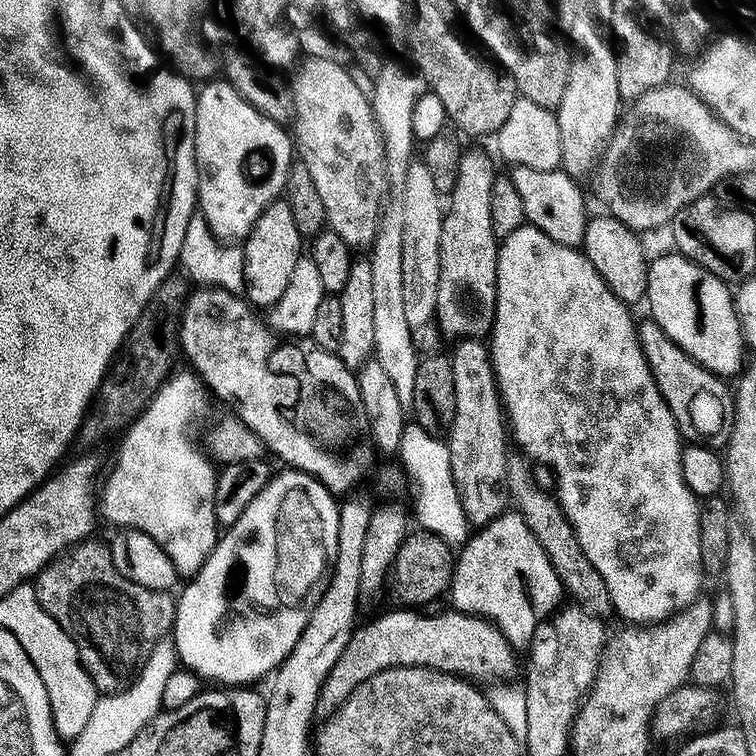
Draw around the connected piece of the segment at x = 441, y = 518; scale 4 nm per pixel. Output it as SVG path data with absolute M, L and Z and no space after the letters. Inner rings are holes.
M408 422L405 423L396 452L402 460L403 473L414 482L414 510L421 523L419 525L449 544L465 542L470 525L454 486L447 443L441 437L422 430L415 422Z

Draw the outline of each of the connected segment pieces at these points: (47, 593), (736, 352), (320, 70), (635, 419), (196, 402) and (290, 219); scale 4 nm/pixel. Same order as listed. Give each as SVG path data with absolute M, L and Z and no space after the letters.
M87 538L65 548L34 577L34 587L46 614L50 614L50 618L54 618L54 622L72 636L82 666L90 674L97 693L107 694L122 691L136 679L136 673L150 650L169 635L172 621L176 619L176 606L170 600L168 604L169 597L165 593L146 590L146 586L127 580L114 566L107 543L96 539Z
M669 251L669 256L653 259L648 266L648 291L646 305L651 319L668 335L668 337L683 350L694 362L698 362L706 370L710 370L721 378L739 377L746 364L746 345L744 336L740 333L740 326L736 322L736 308L734 296L723 283L721 277L705 270L701 264L695 264L681 256L679 252Z
M312 54L307 58L301 59L295 65L292 80L290 76L290 95L292 97L292 114L290 117L291 135L294 137L294 152L298 157L299 163L306 166L306 170L310 174L310 178L314 182L314 190L318 190L318 198L322 198L322 206L324 207L324 219L327 227L338 234L338 238L342 238L342 242L346 242L352 250L357 248L367 249L372 243L372 239L376 236L376 225L380 223L382 215L382 205L384 200L384 187L390 184L388 173L384 166L384 143L380 137L380 131L376 126L376 119L372 114L372 102L369 94L358 90L357 83L354 82L351 71L344 69L336 60L327 60L326 57L320 56L324 54Z
M527 222L518 230L514 230L514 234L505 236L499 241L498 251L496 253L496 318L492 322L492 331L490 333L490 355L492 357L492 373L496 375L496 390L500 393L500 402L504 410L504 415L507 423L510 425L511 439L514 441L514 444L514 439L516 439L517 446L521 448L519 451L523 453L529 461L534 462L534 460L537 460L538 463L545 464L546 467L553 468L553 470L556 471L556 490L554 489L554 496L556 500L559 501L560 508L564 512L565 518L567 518L570 526L573 528L573 532L577 536L582 550L585 551L586 558L593 563L595 570L598 570L598 574L606 584L606 590L609 591L609 598L612 600L615 615L620 615L621 618L624 619L621 621L631 622L636 626L643 626L645 624L655 624L659 621L667 620L669 616L679 612L681 608L686 607L687 604L691 604L693 600L701 595L700 576L702 577L702 569L699 560L698 540L700 505L696 495L686 486L684 475L682 474L680 466L680 457L682 455L680 427L678 427L675 418L672 416L672 412L666 406L660 391L653 381L652 373L648 370L648 363L645 362L644 356L640 353L640 343L636 339L634 319L632 320L632 316L628 312L631 312L629 305L620 301L620 299L605 286L604 280L601 279L600 275L594 270L592 263L586 259L583 251L577 250L576 248L567 248L558 242L554 242L554 238L542 234L542 230L533 228L532 225Z
M173 371L156 389L143 412L127 425L128 433L120 440L120 453L112 464L112 473L103 477L98 492L98 512L116 528L137 528L142 530L142 534L150 534L150 538L154 538L154 542L166 550L177 573L181 577L191 578L206 562L218 539L216 507L212 501L218 468L201 445L199 448L191 444L192 423L196 416L207 410L210 392L196 372L185 371Z
M287 199L271 200L258 218L252 223L252 228L242 241L244 252L244 287L243 295L248 304L260 310L267 310L276 304L282 296L290 280L294 266L302 258L300 252L302 237L294 222L294 214L290 210Z

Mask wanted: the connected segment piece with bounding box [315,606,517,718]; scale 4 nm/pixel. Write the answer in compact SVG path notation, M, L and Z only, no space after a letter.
M408 606L393 609L393 612L384 612L352 629L346 650L342 650L338 662L334 662L322 682L316 698L317 717L332 716L363 680L387 668L434 668L437 672L451 672L453 676L472 682L504 682L515 674L517 653L512 643L483 616L455 610L424 614Z

